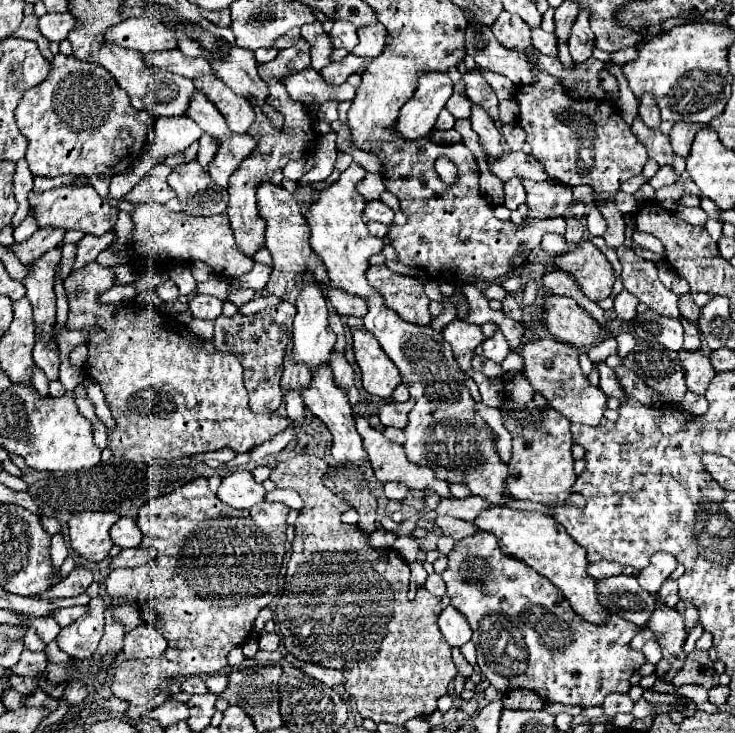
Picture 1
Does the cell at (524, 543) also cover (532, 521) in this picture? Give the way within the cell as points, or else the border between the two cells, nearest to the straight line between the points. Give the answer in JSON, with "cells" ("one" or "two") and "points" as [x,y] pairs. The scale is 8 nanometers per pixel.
{"cells":"one","points":[[525,532]]}

